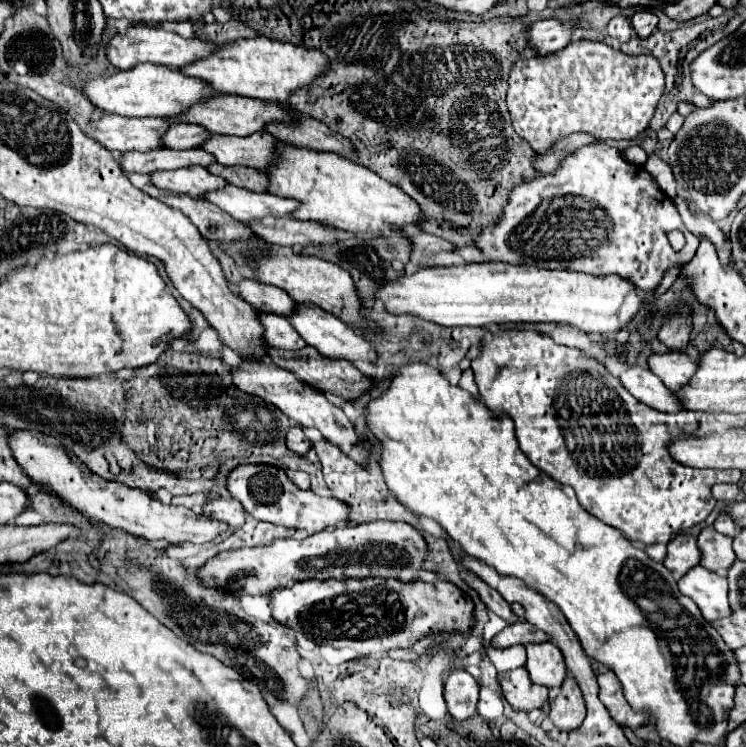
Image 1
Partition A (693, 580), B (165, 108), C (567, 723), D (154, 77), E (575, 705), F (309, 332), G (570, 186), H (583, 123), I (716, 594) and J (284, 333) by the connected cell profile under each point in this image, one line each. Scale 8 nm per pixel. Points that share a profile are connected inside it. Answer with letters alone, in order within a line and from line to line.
A I
B D
C E
F
G
H
J

